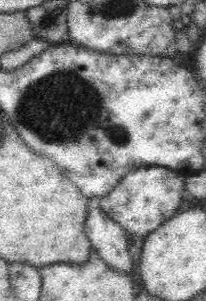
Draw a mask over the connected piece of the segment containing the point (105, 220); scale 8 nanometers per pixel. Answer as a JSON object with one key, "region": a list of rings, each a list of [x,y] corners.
{"region":[[[88,203],[84,231],[92,249],[97,250],[97,255],[106,264],[128,273],[133,262],[130,256],[133,249],[127,233],[100,205]]]}

